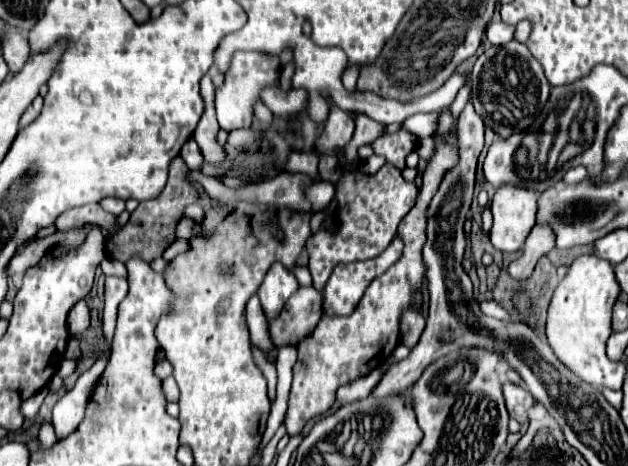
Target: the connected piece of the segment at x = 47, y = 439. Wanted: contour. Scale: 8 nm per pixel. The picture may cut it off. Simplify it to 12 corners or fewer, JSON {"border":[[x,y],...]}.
{"border":[[42,422],[38,440],[42,446],[56,444],[54,426]]}

